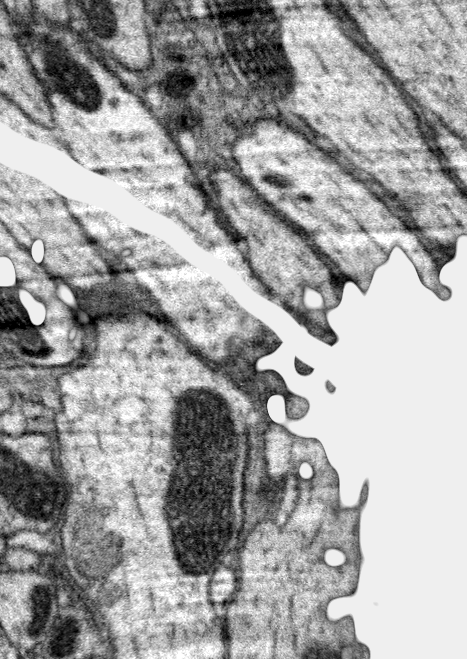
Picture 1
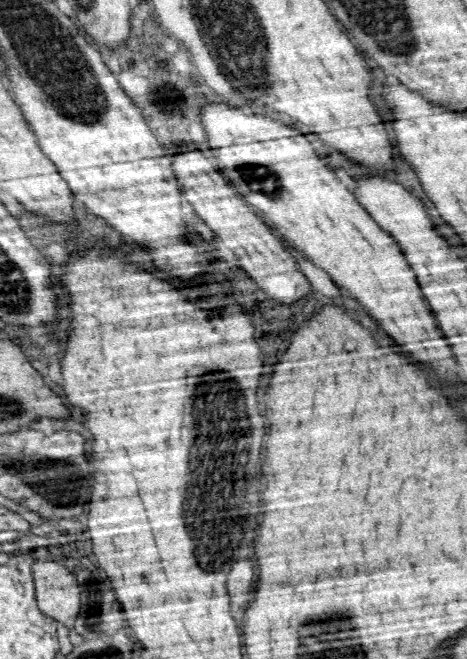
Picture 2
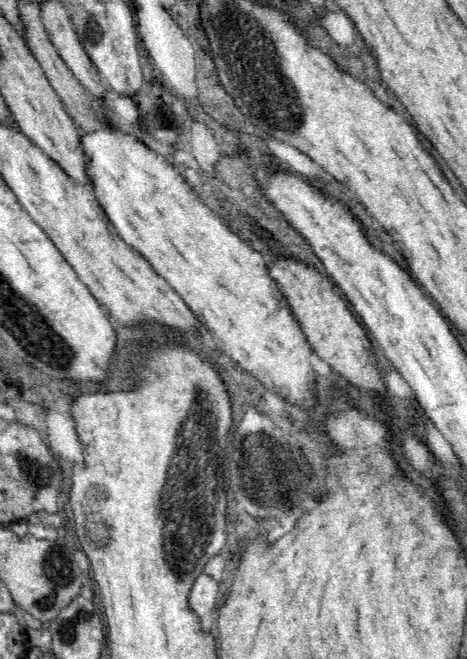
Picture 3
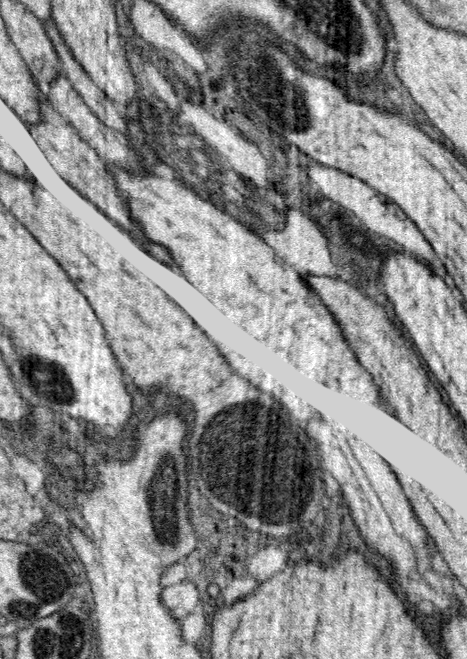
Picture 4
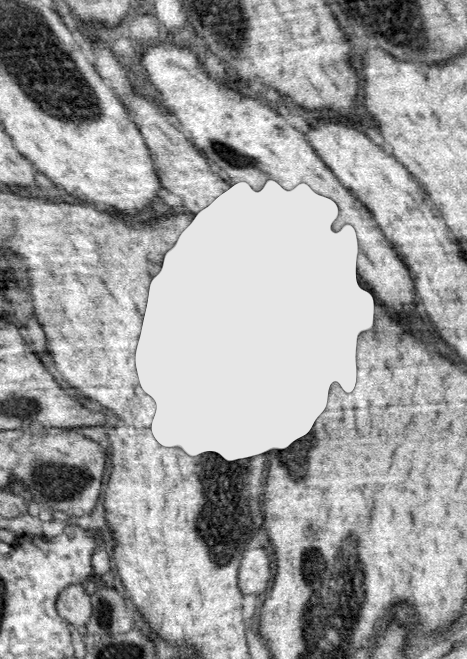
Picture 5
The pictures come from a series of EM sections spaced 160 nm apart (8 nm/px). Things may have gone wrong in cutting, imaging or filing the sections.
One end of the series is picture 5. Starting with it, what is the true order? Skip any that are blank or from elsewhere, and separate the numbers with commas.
5, 2, 1, 3, 4

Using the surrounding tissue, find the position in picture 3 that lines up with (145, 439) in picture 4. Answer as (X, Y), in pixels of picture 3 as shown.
(164, 424)

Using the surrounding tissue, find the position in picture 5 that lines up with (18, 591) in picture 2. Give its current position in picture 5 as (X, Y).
(17, 587)

